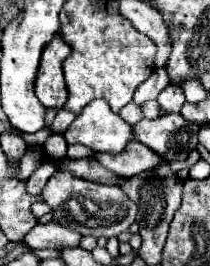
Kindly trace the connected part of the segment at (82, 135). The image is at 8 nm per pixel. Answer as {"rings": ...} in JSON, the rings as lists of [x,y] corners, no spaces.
{"rings":[[[94,100],[76,116],[64,138],[68,144],[84,144],[96,152],[122,152],[134,138],[134,132],[104,100]]]}

